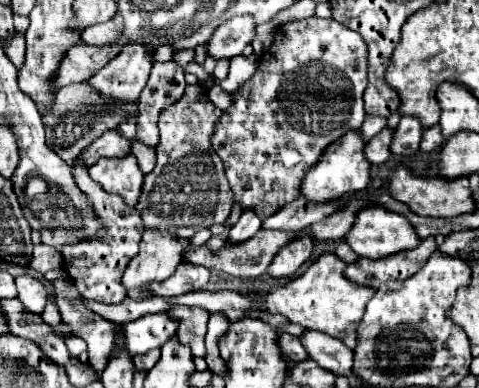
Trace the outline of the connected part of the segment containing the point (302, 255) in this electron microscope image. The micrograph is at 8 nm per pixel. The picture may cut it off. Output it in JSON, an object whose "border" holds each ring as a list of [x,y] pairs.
{"border":[[[298,235],[298,239],[294,239],[286,249],[282,249],[282,253],[278,253],[278,257],[274,257],[268,275],[274,279],[290,277],[300,269],[302,263],[310,259],[312,249],[314,249],[312,239],[306,235]]]}

